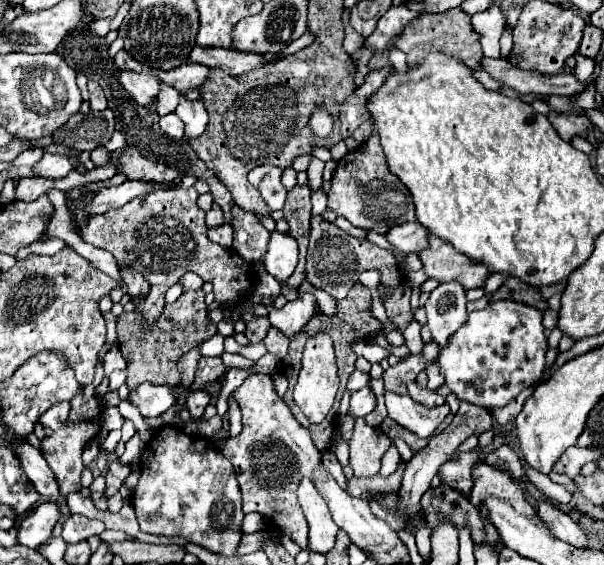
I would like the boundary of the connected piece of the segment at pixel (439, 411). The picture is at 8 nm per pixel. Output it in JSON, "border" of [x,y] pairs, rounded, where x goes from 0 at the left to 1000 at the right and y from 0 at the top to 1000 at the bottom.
{"border":[[[637,692],[637,717],[644,738],[654,749],[661,749],[664,756],[677,759],[694,773],[714,773],[737,742],[737,735],[743,731],[740,717],[704,720],[684,710],[677,699],[657,699],[647,692]]]}

